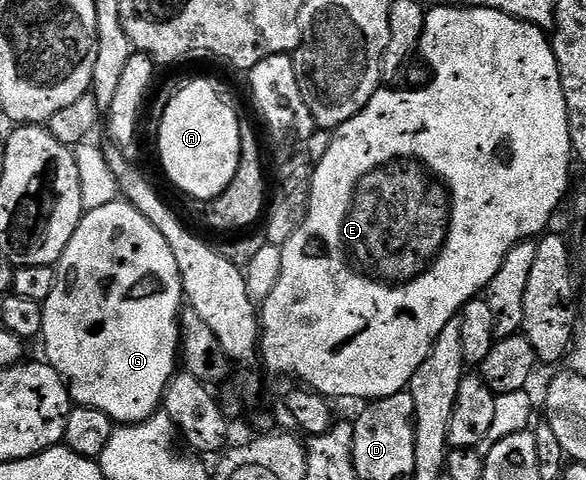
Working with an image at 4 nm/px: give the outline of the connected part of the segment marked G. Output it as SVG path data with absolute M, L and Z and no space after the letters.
M116 201L109 205L101 205L101 209L93 209L84 214L83 219L77 225L77 233L73 233L73 241L69 241L65 253L55 267L53 293L49 293L49 297L42 305L43 334L41 344L43 343L44 349L47 350L46 362L50 363L51 368L64 379L67 392L78 406L97 409L119 425L140 423L160 410L167 383L175 375L177 360L181 355L179 349L179 316L185 307L185 296L181 273L177 269L177 257L173 257L173 249L169 249L169 241L165 241L165 237L161 237L161 233L157 229L153 229L150 221L136 207L126 201Z

